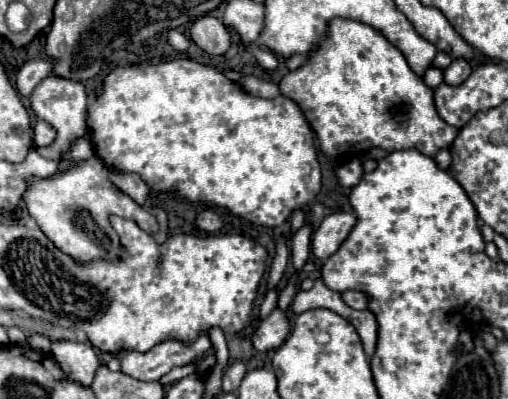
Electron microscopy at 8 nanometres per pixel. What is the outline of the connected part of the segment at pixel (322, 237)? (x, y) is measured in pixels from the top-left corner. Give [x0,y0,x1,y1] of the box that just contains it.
[311,213,355,259]

